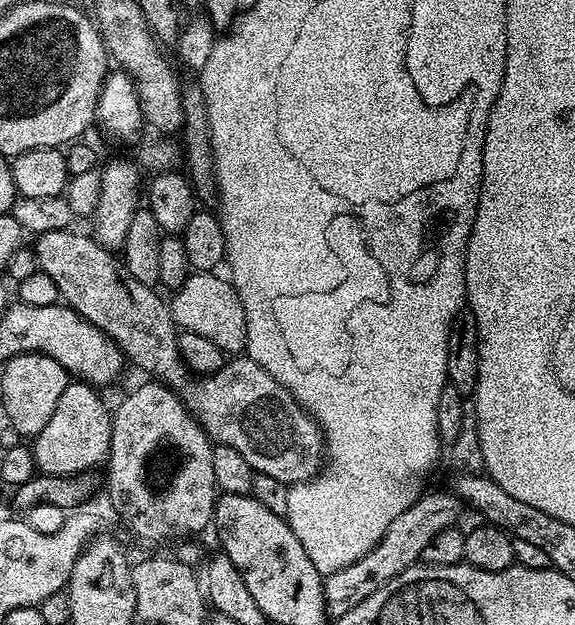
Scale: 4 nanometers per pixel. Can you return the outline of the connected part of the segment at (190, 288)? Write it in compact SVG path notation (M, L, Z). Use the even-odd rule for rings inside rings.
M192 271L187 281L174 289L172 296L175 297L170 297L169 307L176 329L201 334L201 338L209 338L209 342L213 342L213 346L217 346L225 354L239 354L246 349L245 310L230 279L223 277L222 280L215 272Z

